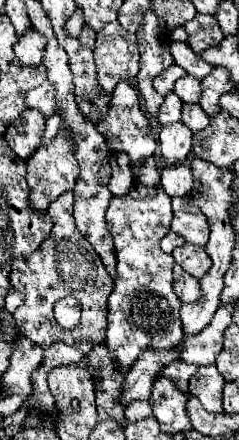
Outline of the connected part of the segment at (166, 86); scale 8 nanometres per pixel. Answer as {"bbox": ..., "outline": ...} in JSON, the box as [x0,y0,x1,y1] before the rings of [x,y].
{"bbox":[154,66,186,96],"outline":[[[170,66],[168,70],[164,70],[162,74],[158,74],[156,78],[154,78],[154,90],[158,92],[158,94],[162,94],[162,96],[166,96],[168,92],[172,92],[172,86],[174,86],[174,82],[178,80],[178,78],[182,78],[182,76],[186,76],[186,70],[182,70],[180,66]]]}

